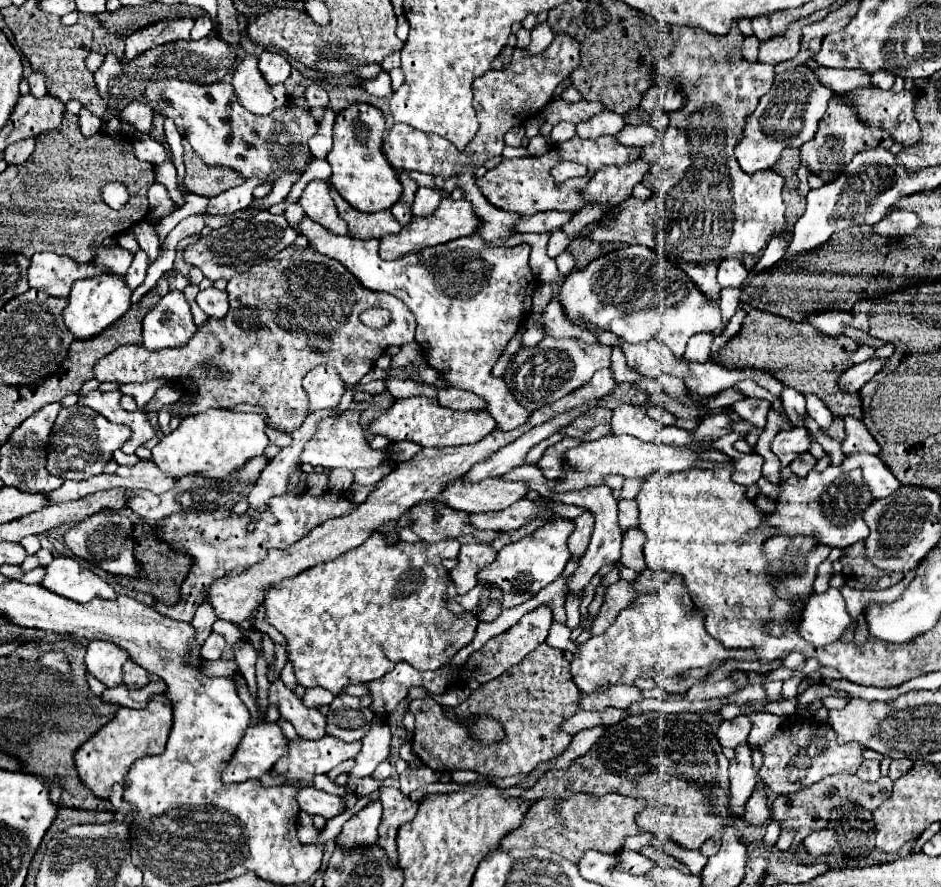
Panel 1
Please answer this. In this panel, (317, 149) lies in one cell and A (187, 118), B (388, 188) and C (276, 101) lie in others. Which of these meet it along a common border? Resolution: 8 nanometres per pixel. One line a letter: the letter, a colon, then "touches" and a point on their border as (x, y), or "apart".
A: touches (310, 137)
B: touches (332, 135)
C: apart

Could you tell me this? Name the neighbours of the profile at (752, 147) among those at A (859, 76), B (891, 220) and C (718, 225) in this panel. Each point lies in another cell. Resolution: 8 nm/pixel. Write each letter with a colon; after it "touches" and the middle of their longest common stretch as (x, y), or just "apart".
A: touches (825, 85)
B: apart
C: touches (744, 130)

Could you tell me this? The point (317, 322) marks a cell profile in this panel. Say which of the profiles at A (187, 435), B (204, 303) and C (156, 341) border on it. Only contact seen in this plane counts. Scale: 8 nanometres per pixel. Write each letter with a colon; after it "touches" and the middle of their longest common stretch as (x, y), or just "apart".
A: touches (213, 408)
B: touches (227, 311)
C: touches (170, 347)

